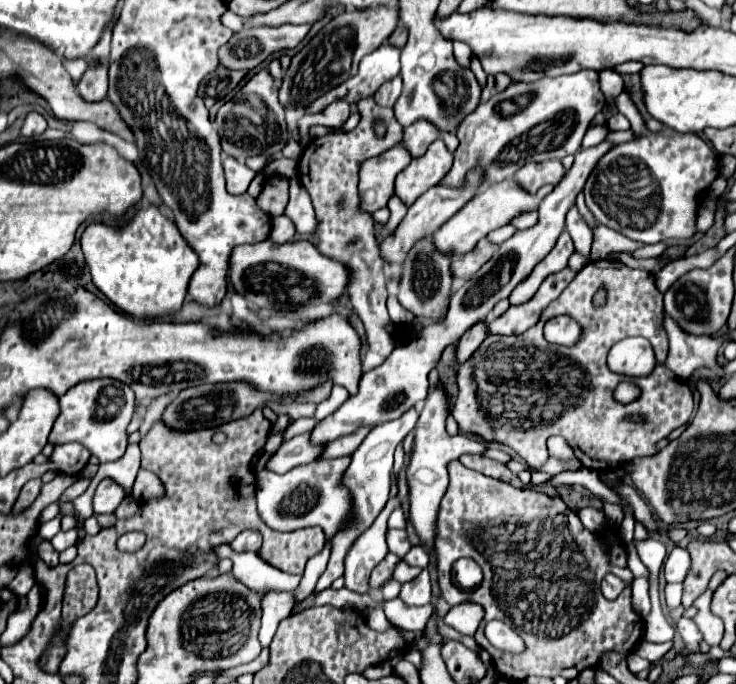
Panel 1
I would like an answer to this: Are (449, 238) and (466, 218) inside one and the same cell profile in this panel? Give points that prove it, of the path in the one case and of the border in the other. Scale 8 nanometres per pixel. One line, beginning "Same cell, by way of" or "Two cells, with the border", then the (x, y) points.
Same cell, by way of (459, 228)

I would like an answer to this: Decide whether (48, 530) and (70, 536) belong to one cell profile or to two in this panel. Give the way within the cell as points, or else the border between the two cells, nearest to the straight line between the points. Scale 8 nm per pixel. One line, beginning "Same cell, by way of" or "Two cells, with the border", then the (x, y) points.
Two cells, with the border (51, 541), (52, 538), (54, 538), (54, 536), (56, 536), (56, 534), (58, 534), (58, 532), (61, 531)

